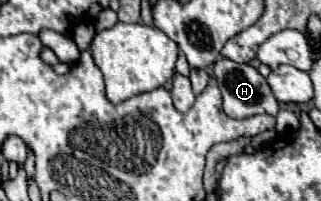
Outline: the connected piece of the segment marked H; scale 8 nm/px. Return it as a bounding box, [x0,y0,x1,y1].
[214,57,278,119]

